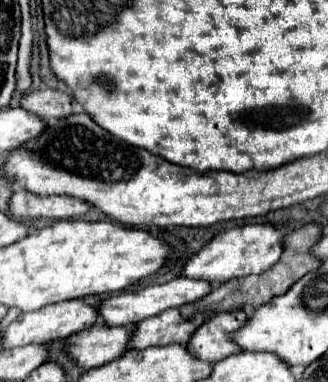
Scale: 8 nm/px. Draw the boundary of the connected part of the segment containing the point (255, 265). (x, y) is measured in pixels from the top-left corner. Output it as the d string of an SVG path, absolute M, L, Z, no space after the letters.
M246 224L240 228L230 228L216 234L202 250L190 256L186 266L182 268L182 278L196 278L208 284L222 284L232 278L262 274L270 266L274 266L282 254L282 240L288 230L278 228L274 224Z

